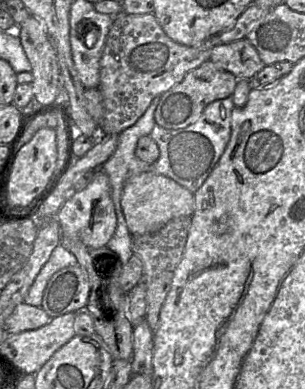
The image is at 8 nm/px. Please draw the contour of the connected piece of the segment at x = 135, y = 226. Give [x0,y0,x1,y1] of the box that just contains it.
[121,172,194,236]

